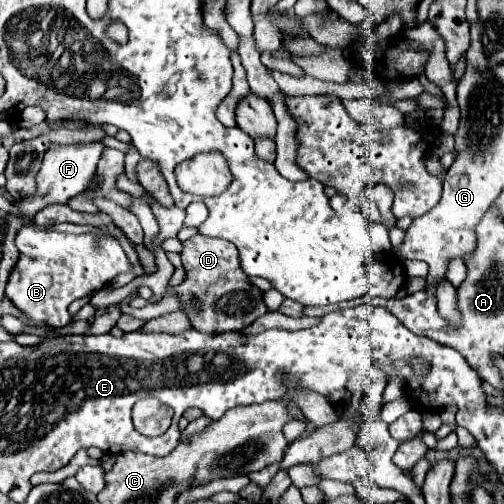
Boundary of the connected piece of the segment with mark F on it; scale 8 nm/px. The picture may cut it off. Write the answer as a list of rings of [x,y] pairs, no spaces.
[[[90,142],[90,144],[68,144],[68,146],[50,146],[44,154],[44,162],[42,168],[36,176],[38,182],[38,194],[32,198],[24,198],[18,206],[22,210],[24,216],[32,218],[34,212],[38,212],[40,208],[54,204],[54,202],[68,202],[68,198],[84,192],[94,176],[94,170],[98,166],[98,160],[102,158],[102,152],[106,150],[106,146],[102,142]]]

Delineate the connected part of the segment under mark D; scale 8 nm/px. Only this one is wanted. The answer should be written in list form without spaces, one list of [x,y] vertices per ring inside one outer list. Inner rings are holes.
[[[196,234],[182,244],[182,264],[186,270],[184,284],[176,286],[172,292],[184,300],[184,310],[194,324],[196,330],[204,334],[218,334],[230,330],[244,330],[256,318],[268,312],[264,304],[264,292],[258,286],[252,286],[248,276],[240,266],[238,250],[232,242],[220,238],[208,238],[204,234]],[[192,298],[202,302],[202,310],[198,314],[192,312]]]

